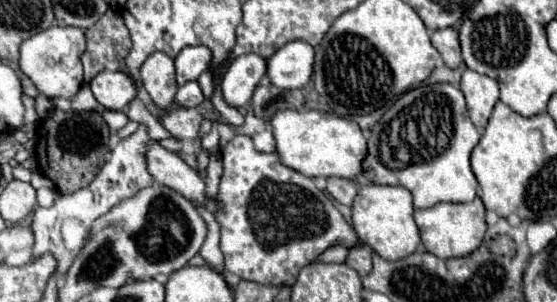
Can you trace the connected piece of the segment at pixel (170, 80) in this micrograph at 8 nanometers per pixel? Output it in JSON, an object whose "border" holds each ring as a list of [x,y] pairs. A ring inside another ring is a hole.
{"border":[[[152,53],[140,67],[140,85],[146,89],[158,109],[172,107],[178,89],[174,61],[166,53]]]}

